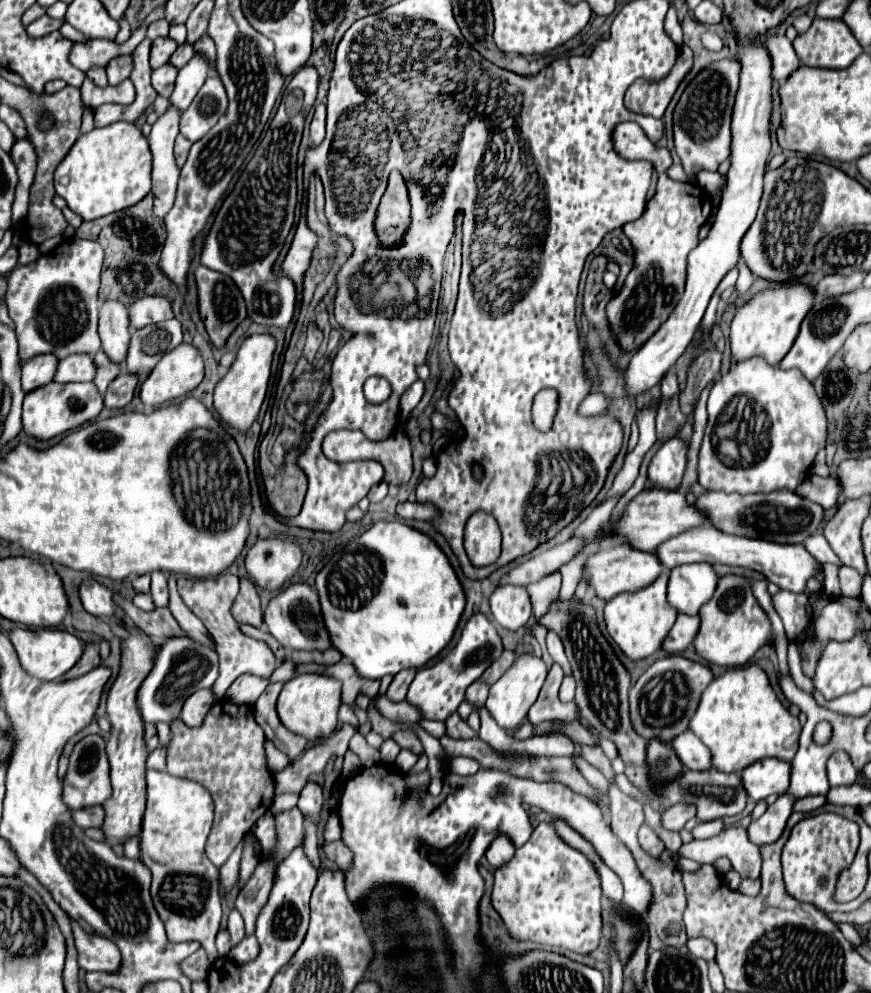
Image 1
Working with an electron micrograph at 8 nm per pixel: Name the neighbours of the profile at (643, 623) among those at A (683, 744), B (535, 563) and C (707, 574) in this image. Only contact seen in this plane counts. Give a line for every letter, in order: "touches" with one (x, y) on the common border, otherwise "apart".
A: apart
B: apart
C: touches (666, 594)

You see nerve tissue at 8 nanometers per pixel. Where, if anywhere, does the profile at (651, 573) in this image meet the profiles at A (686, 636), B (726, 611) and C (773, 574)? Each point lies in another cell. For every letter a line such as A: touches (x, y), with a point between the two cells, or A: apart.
A: apart
B: apart
C: touches (658, 560)

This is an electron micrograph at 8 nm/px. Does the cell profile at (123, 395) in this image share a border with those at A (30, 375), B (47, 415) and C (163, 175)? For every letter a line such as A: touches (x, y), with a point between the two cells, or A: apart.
A: apart
B: touches (103, 403)
C: apart

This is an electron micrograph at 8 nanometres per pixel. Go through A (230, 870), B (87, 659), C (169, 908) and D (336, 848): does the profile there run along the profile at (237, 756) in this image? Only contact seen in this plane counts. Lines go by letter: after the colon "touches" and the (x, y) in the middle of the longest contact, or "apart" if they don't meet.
A: touches (231, 853)
B: apart
C: touches (213, 811)
D: apart

